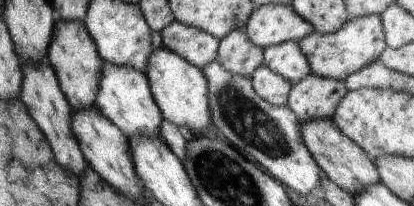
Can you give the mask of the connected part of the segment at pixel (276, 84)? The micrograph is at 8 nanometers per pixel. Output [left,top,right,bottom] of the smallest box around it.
[251,64,293,106]

